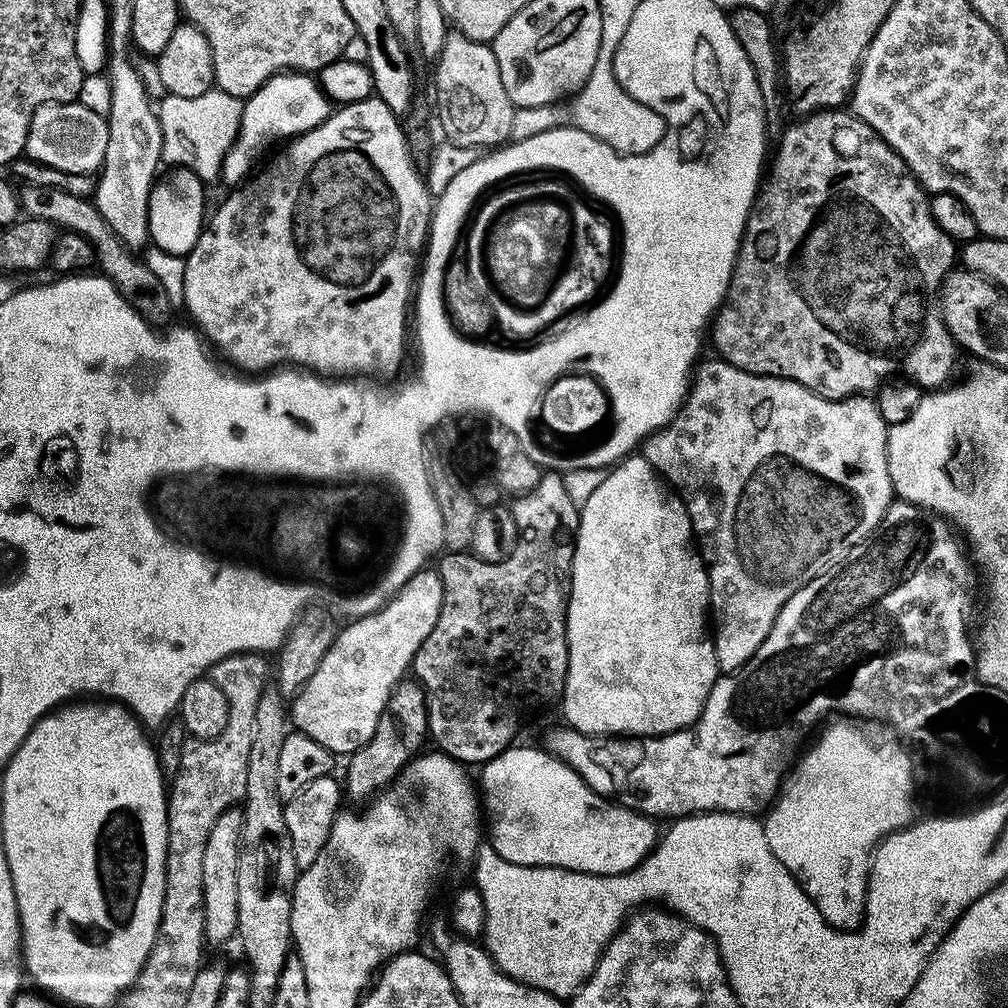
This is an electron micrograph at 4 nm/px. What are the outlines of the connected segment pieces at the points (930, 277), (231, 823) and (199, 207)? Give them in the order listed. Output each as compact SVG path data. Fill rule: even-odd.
M843 107L827 108L824 112L814 112L810 116L806 116L795 121L797 124L792 124L781 131L778 139L775 141L776 153L771 153L770 163L766 168L766 179L763 181L762 187L759 189L756 197L755 205L752 213L748 216L748 225L744 227L744 237L740 240L740 253L736 256L736 265L732 271L730 278L730 286L728 292L724 295L723 302L720 303L720 309L716 315L712 317L710 325L710 344L716 347L715 355L719 359L724 360L728 364L732 364L738 370L746 370L750 374L758 374L759 376L777 376L783 380L793 380L802 386L806 386L814 394L818 394L827 400L845 400L847 396L859 396L861 394L872 394L877 391L892 376L895 372L905 372L907 379L911 383L919 386L924 390L939 390L953 379L952 371L956 368L956 352L958 353L958 345L956 339L950 334L950 330L946 326L946 322L940 313L940 286L948 276L949 272L953 271L954 265L958 260L958 244L952 240L947 234L939 228L934 222L934 218L930 214L930 206L928 205L930 196L925 192L923 186L916 181L916 176L902 162L902 158L877 134L873 128L866 126L866 122L862 122L851 110L845 110Z
M233 806L218 816L206 850L202 854L202 898L204 899L204 938L209 945L224 944L236 936L238 922L238 854L244 825L243 807Z
M172 166L168 173L161 175L152 185L148 196L148 235L151 243L172 255L187 257L188 251L198 242L204 231L206 211L204 212L205 181L194 170Z

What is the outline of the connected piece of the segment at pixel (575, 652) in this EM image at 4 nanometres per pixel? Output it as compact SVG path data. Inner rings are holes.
M629 454L609 471L606 482L598 486L598 490L580 508L580 525L576 531L576 549L572 559L572 592L568 595L568 673L562 697L564 716L568 719L565 721L589 736L667 736L670 732L679 732L680 729L690 728L695 724L717 675L716 646L710 635L708 569L704 566L692 535L688 511L680 497L669 491L665 481L658 475L656 468L650 466L645 456Z

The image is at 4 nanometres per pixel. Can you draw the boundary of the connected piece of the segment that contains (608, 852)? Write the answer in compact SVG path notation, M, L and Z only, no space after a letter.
M509 746L479 769L478 788L486 813L486 836L492 839L492 852L522 866L550 866L578 870L599 876L617 876L634 870L652 853L658 839L657 821L643 816L625 804L599 796L569 764L563 764L543 747Z

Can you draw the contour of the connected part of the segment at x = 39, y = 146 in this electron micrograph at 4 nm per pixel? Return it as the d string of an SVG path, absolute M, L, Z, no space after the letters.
M79 102L43 104L38 106L38 110L34 110L24 150L27 159L54 166L54 170L92 174L104 163L107 141L108 122L103 115L95 113Z

